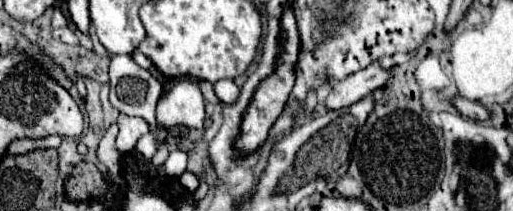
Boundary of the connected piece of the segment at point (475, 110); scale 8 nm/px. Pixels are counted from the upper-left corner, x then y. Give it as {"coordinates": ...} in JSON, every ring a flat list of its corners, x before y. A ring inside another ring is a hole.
{"coordinates":[[462,96,454,98,454,106,460,110,460,114,464,114,464,116,468,116,468,118,472,118,472,120,478,120,478,122,484,122,484,120,488,120,488,118,492,116,492,112,486,110,484,106,480,106,478,102,466,100,466,98,462,98]]}

